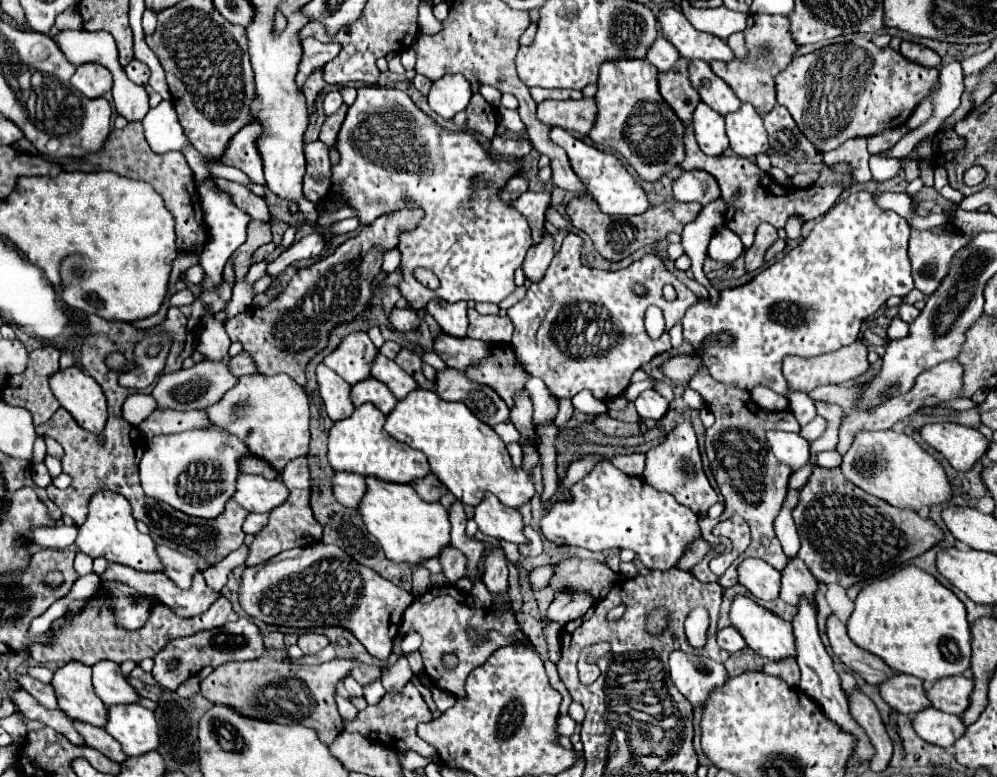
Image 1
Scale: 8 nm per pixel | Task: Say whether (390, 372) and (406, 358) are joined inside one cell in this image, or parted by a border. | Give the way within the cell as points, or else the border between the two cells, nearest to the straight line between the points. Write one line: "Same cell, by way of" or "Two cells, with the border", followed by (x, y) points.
Two cells, with the border (394, 360), (398, 364), (398, 367), (401, 367), (406, 373), (408, 373), (408, 375), (411, 375), (418, 382), (419, 388)

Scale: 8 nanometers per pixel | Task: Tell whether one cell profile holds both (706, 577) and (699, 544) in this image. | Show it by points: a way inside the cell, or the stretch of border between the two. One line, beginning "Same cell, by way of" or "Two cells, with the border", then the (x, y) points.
Two cells, with the border (691, 572), (691, 570), (694, 568), (694, 565), (697, 565), (709, 552), (712, 552)

